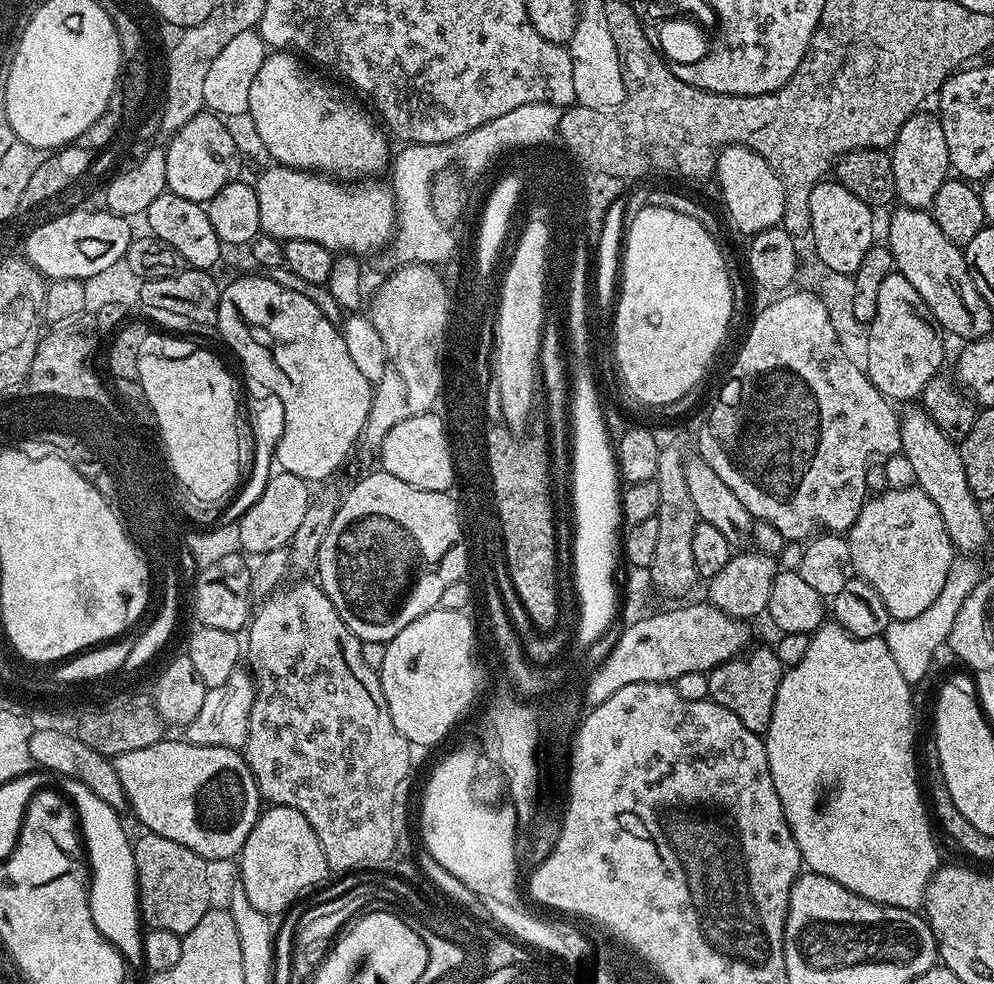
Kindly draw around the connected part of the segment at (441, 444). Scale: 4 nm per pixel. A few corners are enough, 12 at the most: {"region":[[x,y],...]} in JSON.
{"region":[[445,417],[392,427],[379,467],[418,490],[457,483]]}

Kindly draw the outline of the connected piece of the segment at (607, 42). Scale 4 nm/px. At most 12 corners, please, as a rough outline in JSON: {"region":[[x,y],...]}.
{"region":[[603,7],[583,9],[566,47],[576,104],[618,108],[622,52]]}

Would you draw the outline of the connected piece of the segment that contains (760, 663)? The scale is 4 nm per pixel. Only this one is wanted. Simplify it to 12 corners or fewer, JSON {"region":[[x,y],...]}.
{"region":[[754,648],[708,673],[708,694],[746,730],[770,726],[786,668]]}

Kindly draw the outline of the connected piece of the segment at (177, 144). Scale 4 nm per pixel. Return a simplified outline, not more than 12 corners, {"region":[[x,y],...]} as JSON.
{"region":[[201,110],[166,144],[167,191],[204,204],[237,179],[240,152]]}

